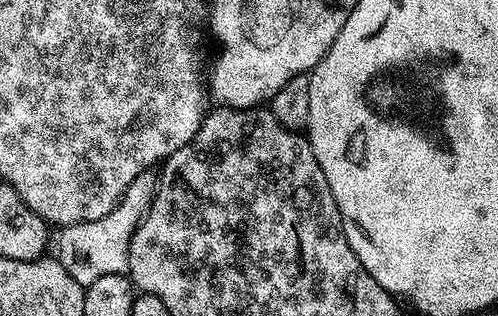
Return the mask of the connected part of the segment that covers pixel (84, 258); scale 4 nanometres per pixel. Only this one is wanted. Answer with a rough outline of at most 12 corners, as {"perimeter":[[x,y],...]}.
{"perimeter":[[143,171],[116,207],[59,232],[58,258],[88,287],[127,272],[130,241],[154,201]]}

